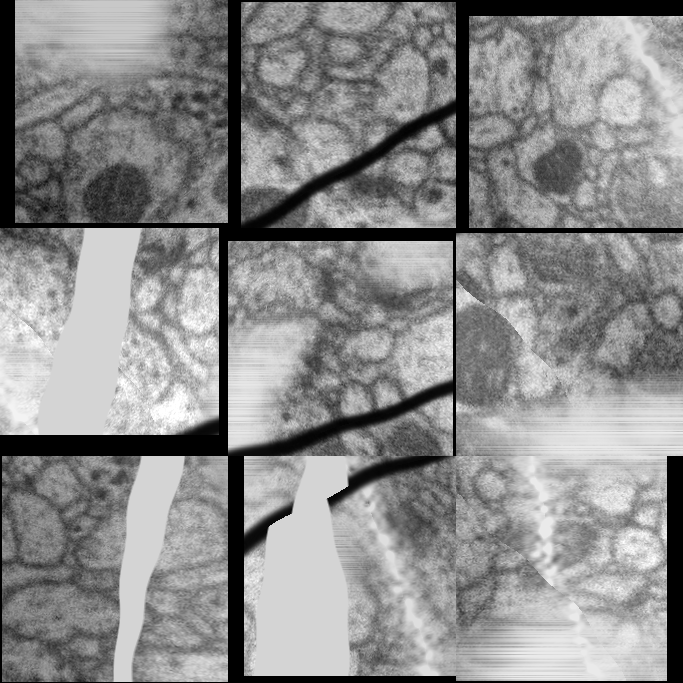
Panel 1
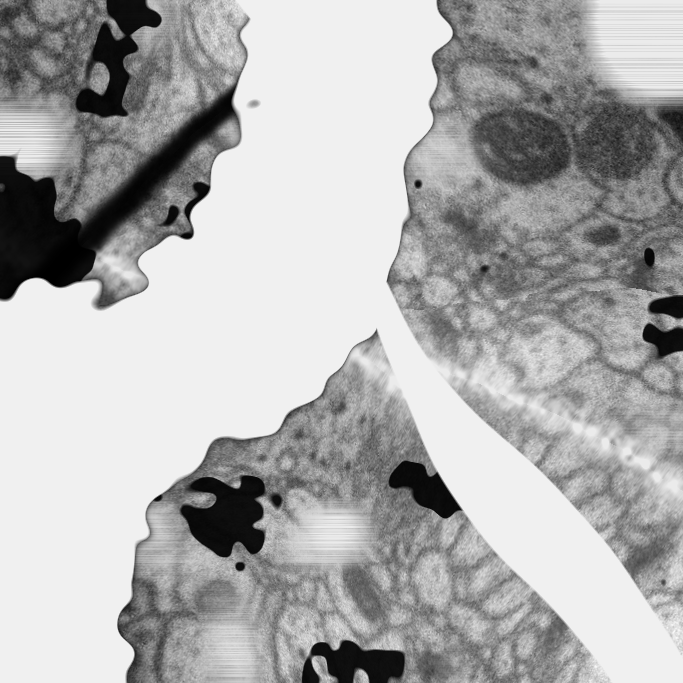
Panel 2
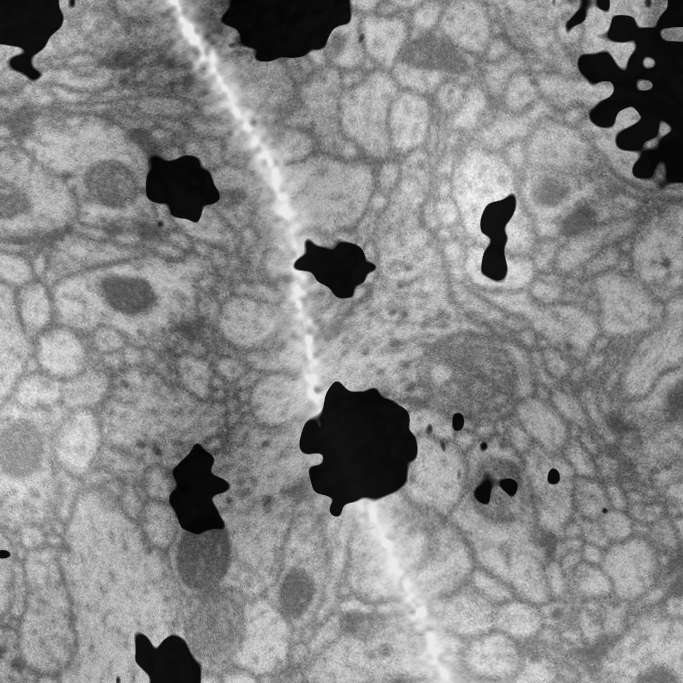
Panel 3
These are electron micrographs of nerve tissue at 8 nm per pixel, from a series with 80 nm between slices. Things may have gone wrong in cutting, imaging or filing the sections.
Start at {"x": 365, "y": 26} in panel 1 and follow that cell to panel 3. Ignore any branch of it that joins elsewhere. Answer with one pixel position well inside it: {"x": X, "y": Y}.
{"x": 545, "y": 426}

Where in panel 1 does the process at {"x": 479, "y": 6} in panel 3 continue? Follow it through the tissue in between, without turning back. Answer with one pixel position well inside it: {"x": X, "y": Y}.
{"x": 611, "y": 488}

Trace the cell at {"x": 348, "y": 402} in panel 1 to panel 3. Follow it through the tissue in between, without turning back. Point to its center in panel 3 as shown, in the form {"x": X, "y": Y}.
{"x": 62, "y": 352}

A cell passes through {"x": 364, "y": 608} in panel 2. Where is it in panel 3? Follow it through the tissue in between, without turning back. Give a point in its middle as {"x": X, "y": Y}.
{"x": 570, "y": 329}

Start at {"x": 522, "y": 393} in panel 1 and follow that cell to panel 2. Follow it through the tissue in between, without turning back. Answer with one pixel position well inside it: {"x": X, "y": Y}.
{"x": 478, "y": 81}

